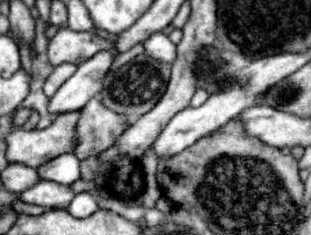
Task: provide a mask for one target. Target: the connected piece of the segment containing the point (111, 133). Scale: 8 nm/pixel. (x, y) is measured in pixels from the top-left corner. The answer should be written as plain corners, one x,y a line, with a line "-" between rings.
92,98
84,108
76,126
76,148
74,154
84,160
108,150
116,138
128,128
130,118
114,114
98,98

